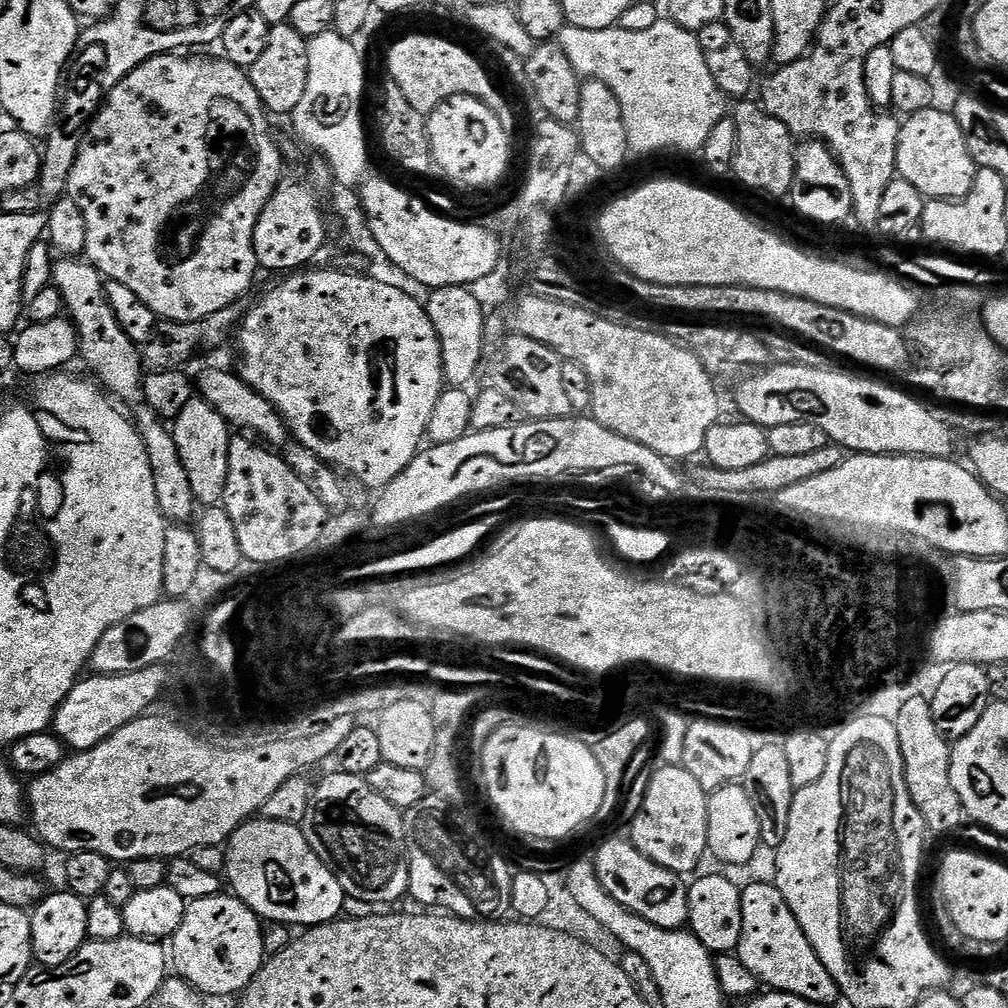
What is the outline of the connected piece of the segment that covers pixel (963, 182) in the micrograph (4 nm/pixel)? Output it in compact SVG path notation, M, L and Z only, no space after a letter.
M940 106L922 110L909 115L900 125L898 138L898 154L896 155L896 170L899 179L910 182L928 200L960 200L970 190L976 181L978 165L970 154L970 146L964 137L964 131L958 126L955 115L951 111L943 112Z

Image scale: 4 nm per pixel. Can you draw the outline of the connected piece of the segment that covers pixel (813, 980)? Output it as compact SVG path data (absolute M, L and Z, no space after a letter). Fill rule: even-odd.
M775 883L744 884L742 898L742 938L738 955L746 968L756 975L761 985L778 992L798 994L828 1006L828 996L832 996L834 978L822 966L814 946L806 938L798 918L790 910L786 898L777 890Z

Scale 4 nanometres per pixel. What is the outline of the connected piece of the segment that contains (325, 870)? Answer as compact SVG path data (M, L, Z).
M253 818L240 825L226 841L226 855L224 858L224 872L226 873L226 880L232 883L231 891L234 893L237 900L241 900L251 912L255 912L260 917L261 921L268 922L273 920L276 924L304 924L303 926L315 926L318 924L328 924L332 920L337 919L341 915L340 912L346 903L344 894L344 887L340 884L340 877L336 875L335 871L329 865L321 860L320 855L313 850L310 842L304 836L304 828L298 826L295 828L292 824L287 824L284 820L260 820L261 818Z

